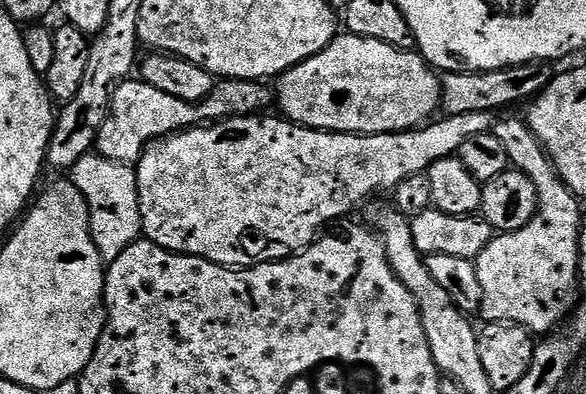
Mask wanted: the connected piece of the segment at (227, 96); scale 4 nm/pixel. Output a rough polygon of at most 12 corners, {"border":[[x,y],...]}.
{"border":[[142,78],[115,85],[94,151],[134,165],[173,132],[270,109],[258,80],[192,102]]}

